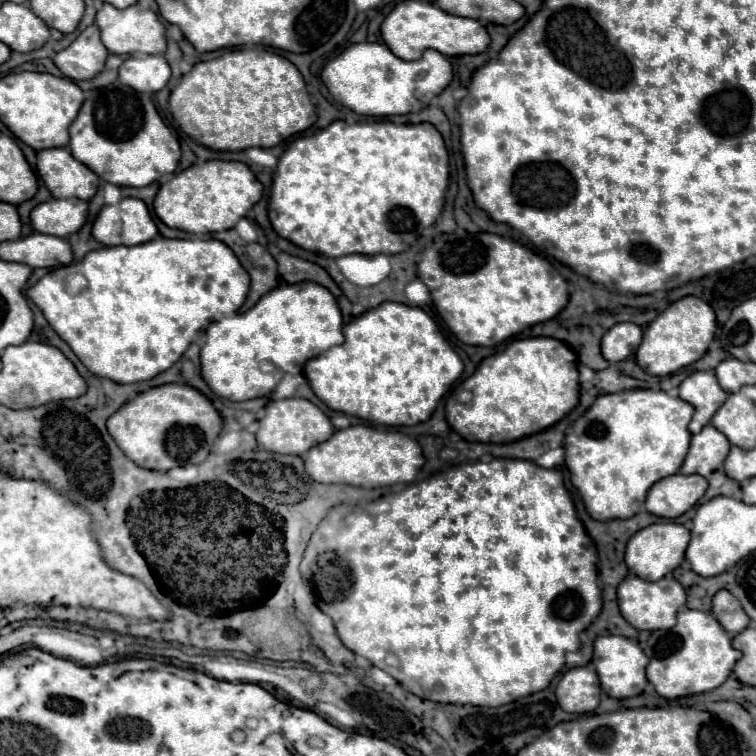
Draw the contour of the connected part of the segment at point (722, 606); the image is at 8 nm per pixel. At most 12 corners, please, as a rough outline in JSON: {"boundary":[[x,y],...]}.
{"boundary":[[716,592],[712,614],[730,634],[750,622],[740,600]]}

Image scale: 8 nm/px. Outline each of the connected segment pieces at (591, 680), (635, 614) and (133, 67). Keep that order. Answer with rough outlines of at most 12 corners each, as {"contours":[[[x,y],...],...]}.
{"contours":[[[592,666],[570,668],[556,686],[562,710],[594,712],[602,688]],[[674,578],[618,586],[622,616],[638,630],[668,630],[686,604]],[[130,56],[120,80],[136,92],[158,92],[170,80],[164,56]]]}

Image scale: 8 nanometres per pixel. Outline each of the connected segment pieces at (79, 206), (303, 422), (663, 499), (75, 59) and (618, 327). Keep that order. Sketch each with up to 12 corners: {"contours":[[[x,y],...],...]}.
{"contours":[[[48,200],[32,214],[36,232],[68,238],[88,220],[86,200]],[[304,398],[270,400],[256,440],[264,450],[304,454],[334,434]],[[698,474],[658,480],[646,510],[678,518],[704,496],[708,480]],[[92,24],[54,64],[70,80],[92,80],[108,50]],[[614,324],[602,338],[602,356],[620,362],[636,352],[642,328]]]}

